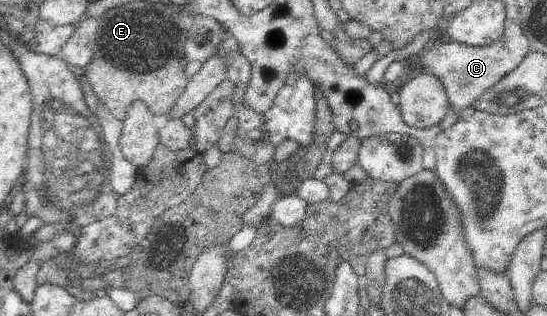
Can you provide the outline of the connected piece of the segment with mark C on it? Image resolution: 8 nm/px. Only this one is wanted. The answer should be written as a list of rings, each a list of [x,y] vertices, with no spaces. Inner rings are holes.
[[[508,22],[502,36],[490,46],[470,46],[443,39],[432,48],[425,47],[403,61],[407,66],[405,69],[409,69],[408,66],[415,63],[421,67],[421,73],[437,76],[446,89],[451,114],[454,113],[461,119],[471,113],[472,106],[476,105],[476,101],[483,92],[495,87],[523,61],[530,51],[530,41],[523,35],[520,22]]]

